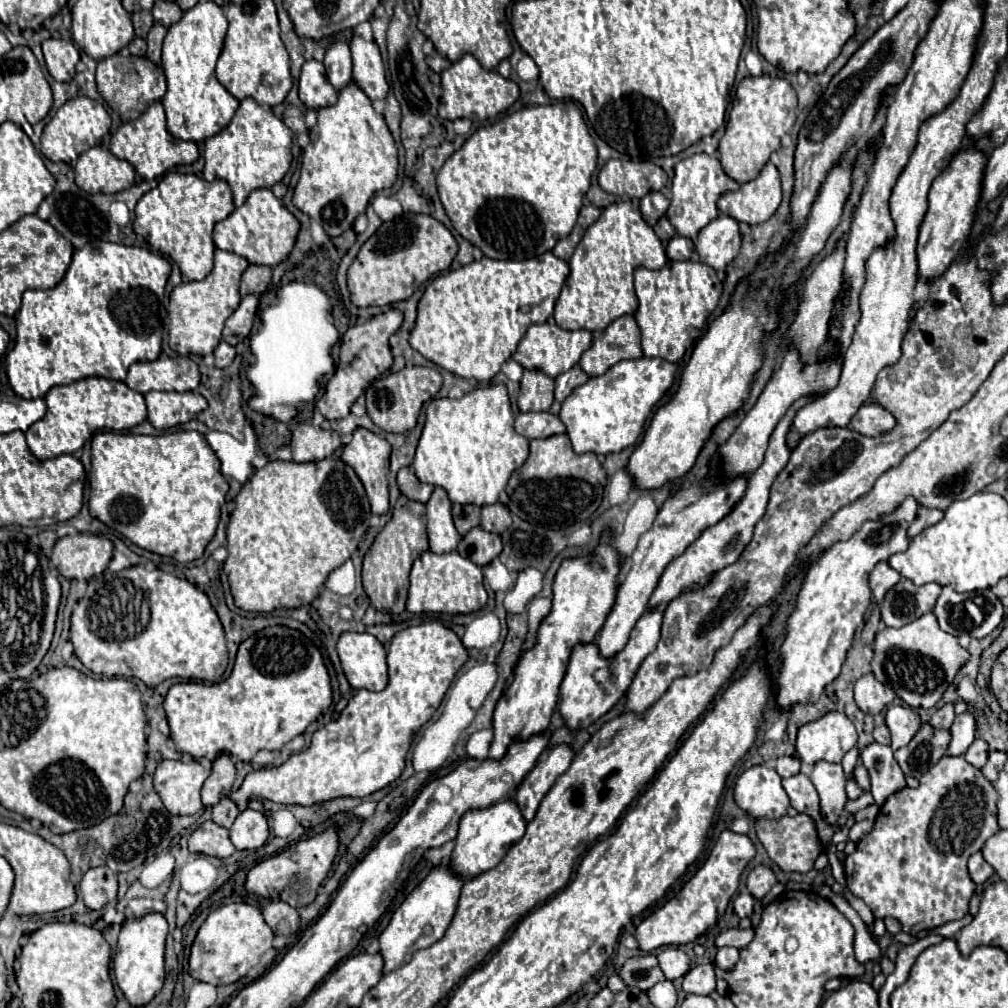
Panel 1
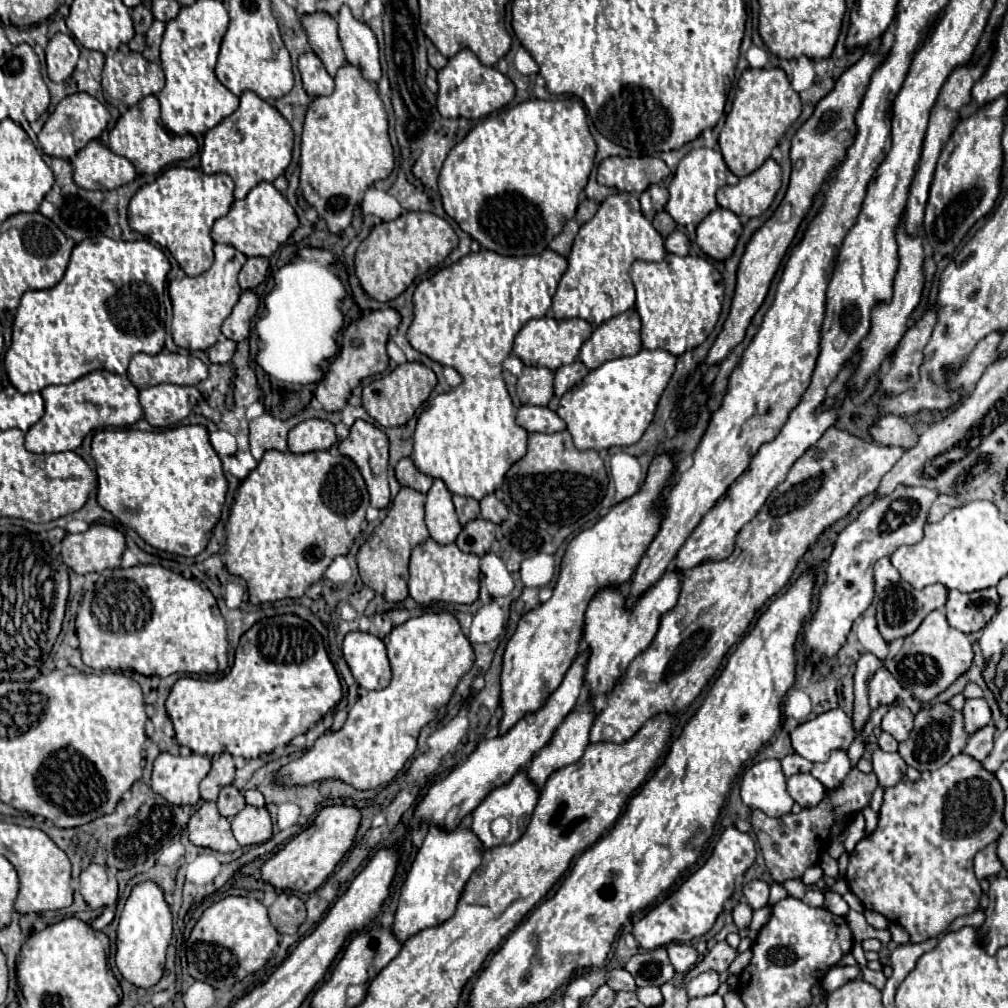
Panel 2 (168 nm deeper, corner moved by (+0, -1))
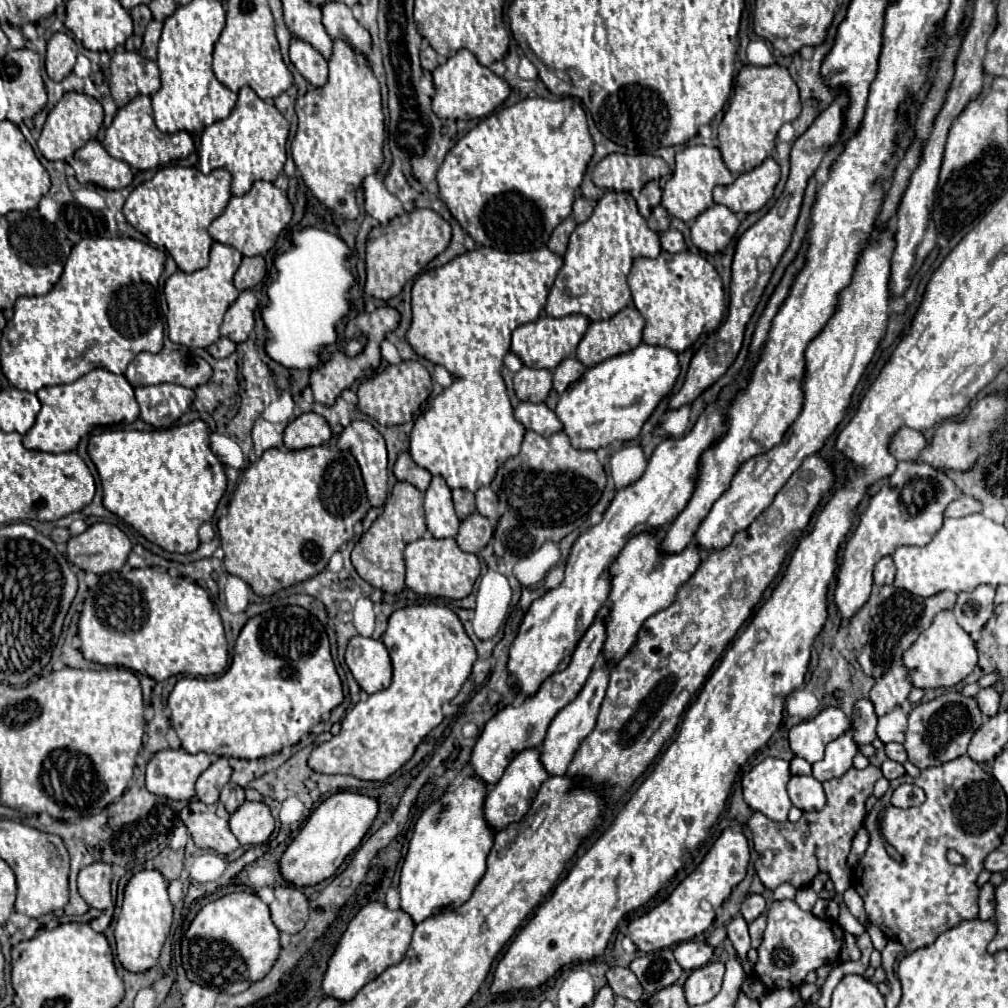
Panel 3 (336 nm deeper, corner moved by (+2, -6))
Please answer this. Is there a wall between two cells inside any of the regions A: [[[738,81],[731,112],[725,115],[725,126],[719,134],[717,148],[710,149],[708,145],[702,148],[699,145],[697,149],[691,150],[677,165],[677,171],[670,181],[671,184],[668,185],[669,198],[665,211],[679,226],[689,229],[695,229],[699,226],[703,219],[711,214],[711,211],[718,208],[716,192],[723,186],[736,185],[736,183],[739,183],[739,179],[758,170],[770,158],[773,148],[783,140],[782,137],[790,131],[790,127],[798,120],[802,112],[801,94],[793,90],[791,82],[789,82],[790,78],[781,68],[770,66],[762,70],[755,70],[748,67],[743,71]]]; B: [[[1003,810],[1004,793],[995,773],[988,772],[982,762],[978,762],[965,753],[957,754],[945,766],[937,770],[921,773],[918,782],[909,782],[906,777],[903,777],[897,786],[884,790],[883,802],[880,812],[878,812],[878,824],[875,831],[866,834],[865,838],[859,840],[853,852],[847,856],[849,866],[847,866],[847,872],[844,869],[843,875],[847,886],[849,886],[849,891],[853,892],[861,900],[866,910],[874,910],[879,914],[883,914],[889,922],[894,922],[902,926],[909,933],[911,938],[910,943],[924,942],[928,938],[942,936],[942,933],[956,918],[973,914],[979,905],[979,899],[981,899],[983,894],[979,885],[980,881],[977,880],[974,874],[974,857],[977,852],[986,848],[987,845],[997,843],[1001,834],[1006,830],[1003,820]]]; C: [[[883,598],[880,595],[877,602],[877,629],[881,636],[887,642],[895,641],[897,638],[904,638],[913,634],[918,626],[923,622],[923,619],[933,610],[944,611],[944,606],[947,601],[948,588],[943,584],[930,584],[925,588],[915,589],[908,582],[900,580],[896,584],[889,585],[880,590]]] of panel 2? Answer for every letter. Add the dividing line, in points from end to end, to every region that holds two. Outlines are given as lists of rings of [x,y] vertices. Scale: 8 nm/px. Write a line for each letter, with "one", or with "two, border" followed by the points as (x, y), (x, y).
A: two, border (717, 148), (724, 163), (740, 178)
B: one
C: one

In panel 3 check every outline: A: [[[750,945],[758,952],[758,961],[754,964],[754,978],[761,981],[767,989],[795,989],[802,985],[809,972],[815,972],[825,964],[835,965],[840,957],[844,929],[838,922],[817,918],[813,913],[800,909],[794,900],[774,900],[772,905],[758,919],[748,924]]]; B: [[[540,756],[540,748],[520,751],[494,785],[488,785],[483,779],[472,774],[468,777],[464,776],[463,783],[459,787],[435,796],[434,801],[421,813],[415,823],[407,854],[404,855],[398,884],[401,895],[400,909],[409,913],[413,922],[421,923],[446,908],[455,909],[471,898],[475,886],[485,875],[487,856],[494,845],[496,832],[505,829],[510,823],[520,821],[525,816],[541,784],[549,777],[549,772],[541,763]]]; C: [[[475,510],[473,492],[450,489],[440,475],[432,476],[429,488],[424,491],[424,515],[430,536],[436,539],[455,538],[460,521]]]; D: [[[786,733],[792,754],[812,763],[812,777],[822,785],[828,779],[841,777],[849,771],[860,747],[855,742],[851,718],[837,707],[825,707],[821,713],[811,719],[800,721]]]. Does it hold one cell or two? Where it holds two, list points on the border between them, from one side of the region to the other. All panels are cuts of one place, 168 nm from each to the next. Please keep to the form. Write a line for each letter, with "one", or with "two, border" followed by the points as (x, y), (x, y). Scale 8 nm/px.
A: two, border (766, 913), (766, 924), (757, 949)
B: two, border (489, 785), (484, 798), (483, 811), (488, 824), (495, 832)
C: two, border (452, 489), (451, 500), (453, 508), (460, 520)
D: two, border (851, 728), (845, 730), (829, 742), (824, 748), (823, 756), (812, 764)

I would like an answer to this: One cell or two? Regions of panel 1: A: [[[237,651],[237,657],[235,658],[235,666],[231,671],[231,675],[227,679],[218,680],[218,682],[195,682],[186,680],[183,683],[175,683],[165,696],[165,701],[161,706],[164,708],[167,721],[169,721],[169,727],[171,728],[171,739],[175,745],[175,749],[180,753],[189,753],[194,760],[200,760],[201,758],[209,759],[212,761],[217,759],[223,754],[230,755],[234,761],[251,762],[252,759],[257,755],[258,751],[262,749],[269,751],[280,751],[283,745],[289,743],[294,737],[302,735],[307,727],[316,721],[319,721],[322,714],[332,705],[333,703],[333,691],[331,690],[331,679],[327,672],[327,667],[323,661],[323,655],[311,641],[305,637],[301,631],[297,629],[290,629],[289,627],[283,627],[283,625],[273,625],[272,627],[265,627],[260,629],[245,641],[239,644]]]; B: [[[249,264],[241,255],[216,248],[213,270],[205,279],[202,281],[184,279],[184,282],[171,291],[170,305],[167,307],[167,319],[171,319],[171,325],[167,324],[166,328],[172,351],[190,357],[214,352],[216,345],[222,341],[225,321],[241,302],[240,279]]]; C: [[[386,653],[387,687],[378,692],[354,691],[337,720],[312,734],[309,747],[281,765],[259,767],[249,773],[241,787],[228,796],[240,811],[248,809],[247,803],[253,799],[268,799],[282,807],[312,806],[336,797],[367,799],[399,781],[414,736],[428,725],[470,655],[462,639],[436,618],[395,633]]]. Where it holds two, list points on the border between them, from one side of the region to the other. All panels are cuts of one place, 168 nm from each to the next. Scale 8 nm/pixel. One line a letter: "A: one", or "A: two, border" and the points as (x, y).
A: one
B: one
C: one

